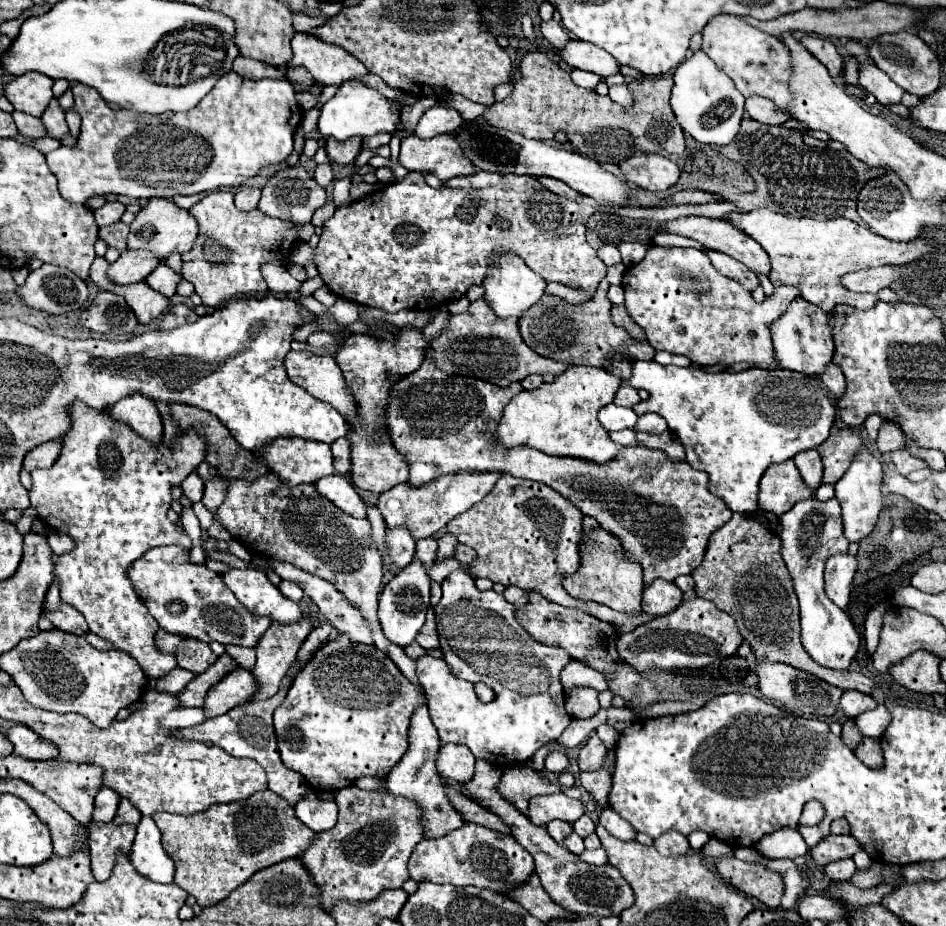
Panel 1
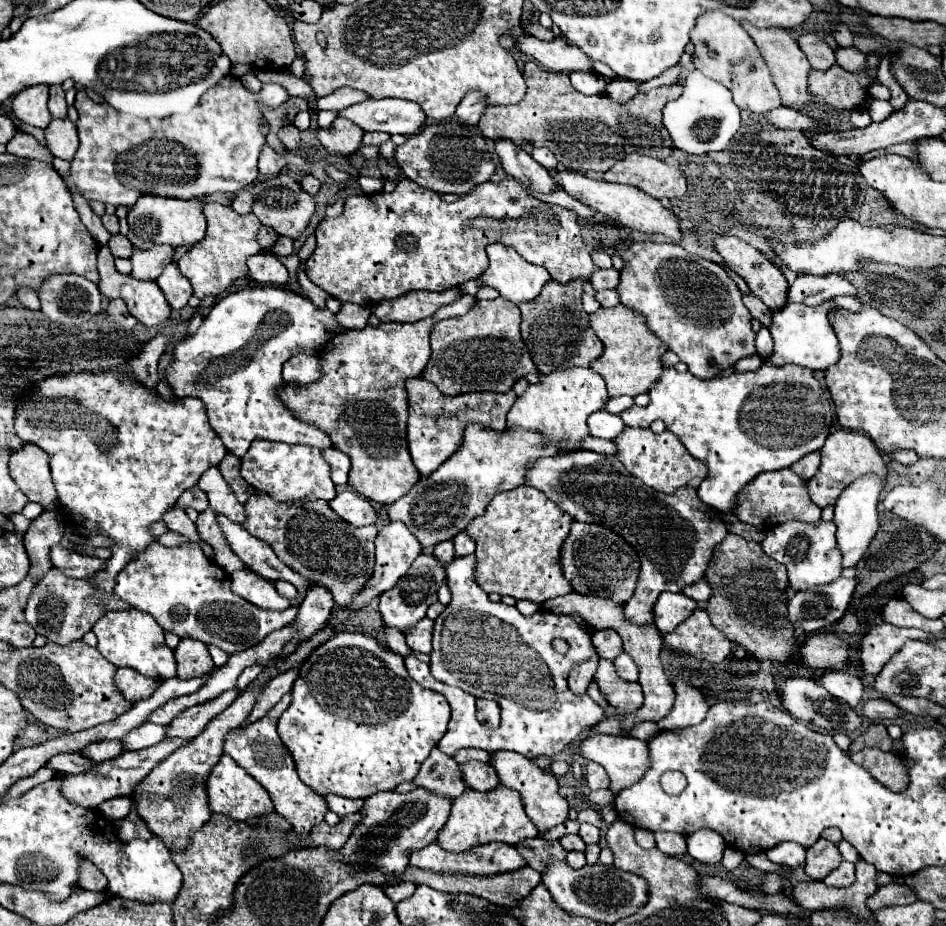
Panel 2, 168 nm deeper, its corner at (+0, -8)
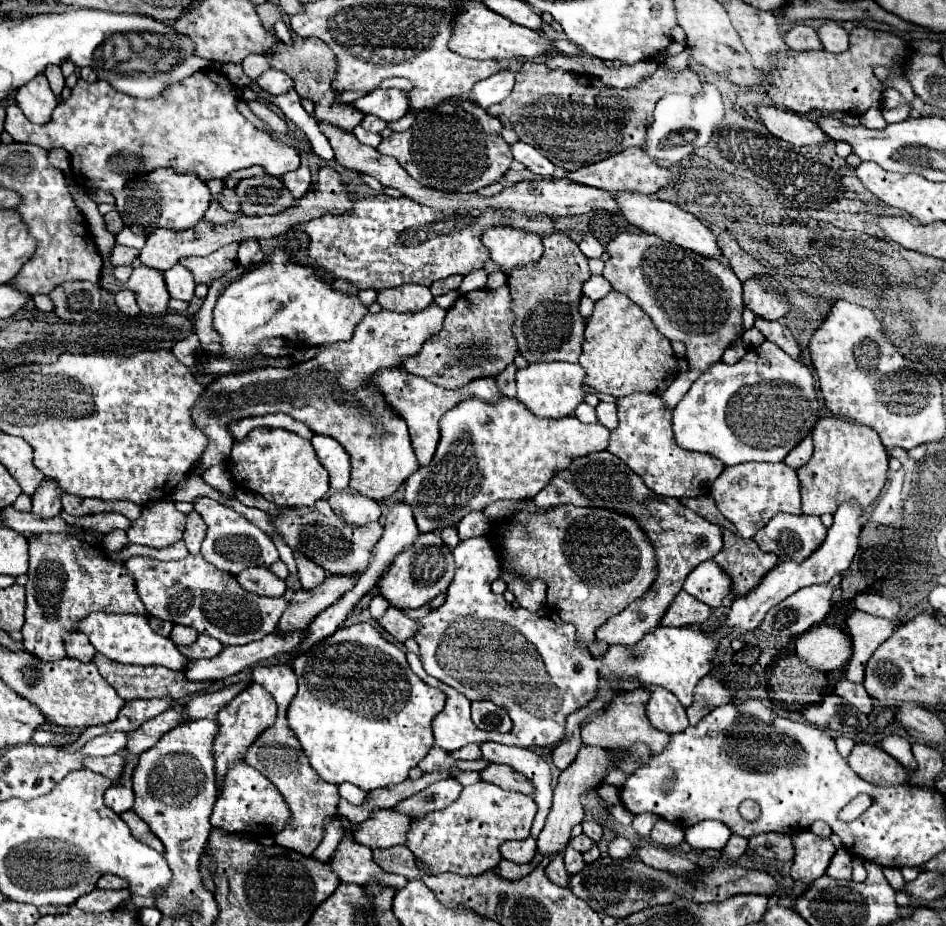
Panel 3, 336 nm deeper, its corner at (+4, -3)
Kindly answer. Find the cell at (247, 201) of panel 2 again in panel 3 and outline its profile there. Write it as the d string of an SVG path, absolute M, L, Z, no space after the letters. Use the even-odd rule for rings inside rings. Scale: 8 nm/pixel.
M224 188L218 196L218 202L220 206L226 210L226 212L232 212L232 214L238 214L240 212L240 202L238 202L238 194L234 188Z

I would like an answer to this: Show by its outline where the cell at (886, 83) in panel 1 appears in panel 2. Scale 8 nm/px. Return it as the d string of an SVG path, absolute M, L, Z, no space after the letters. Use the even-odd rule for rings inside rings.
M838 47L834 51L836 63L844 67L846 71L864 71L866 69L866 59L864 53L860 53L856 47Z

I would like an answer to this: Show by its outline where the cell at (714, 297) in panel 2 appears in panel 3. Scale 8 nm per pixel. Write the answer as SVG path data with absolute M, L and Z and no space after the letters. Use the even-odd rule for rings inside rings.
M622 232L606 246L610 260L602 276L616 292L626 294L638 304L654 322L654 326L670 340L686 346L688 372L678 378L660 394L664 406L674 408L676 402L688 392L688 386L708 370L708 366L722 360L722 354L742 334L742 282L724 264L714 258L700 256L676 244L664 242L656 234L630 234Z

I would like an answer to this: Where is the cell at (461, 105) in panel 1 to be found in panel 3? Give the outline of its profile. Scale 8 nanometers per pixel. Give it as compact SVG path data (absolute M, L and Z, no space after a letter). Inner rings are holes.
M378 88L372 94L354 100L352 106L362 114L372 114L384 122L396 122L404 114L408 114L408 98L404 98L404 92L396 88Z

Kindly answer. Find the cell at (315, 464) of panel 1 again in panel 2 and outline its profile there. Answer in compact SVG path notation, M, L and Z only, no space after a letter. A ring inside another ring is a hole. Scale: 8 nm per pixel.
M256 439L248 453L242 457L240 473L256 491L268 493L272 499L284 503L292 503L298 499L330 501L336 495L336 485L330 479L328 463L324 461L320 449L308 445L288 445Z

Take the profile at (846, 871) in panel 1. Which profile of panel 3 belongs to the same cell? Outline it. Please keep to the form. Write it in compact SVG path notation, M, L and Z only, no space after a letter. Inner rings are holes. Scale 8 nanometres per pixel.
M836 850L826 874L836 880L852 880L852 856L848 850Z

